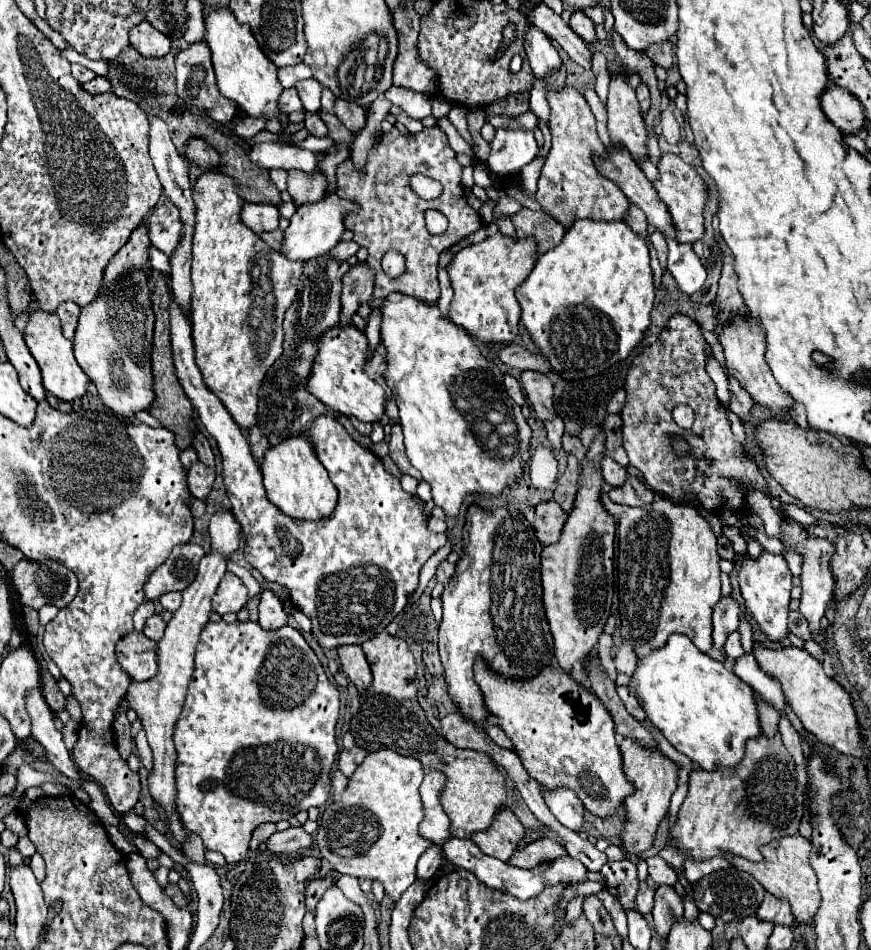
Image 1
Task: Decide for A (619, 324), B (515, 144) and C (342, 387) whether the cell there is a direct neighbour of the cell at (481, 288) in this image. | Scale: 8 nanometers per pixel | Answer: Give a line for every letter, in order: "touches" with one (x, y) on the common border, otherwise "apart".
A: touches (520, 284)
B: apart
C: apart

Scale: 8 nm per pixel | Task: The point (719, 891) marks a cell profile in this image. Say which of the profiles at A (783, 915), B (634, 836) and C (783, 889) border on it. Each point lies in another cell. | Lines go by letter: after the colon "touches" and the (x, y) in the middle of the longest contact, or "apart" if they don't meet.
A: touches (760, 902)
B: apart
C: touches (751, 876)

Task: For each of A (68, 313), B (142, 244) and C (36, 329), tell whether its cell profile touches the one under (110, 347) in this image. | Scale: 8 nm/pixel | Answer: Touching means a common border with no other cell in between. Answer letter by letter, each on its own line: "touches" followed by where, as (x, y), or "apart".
A: touches (76, 323)
B: touches (126, 272)
C: touches (77, 362)

